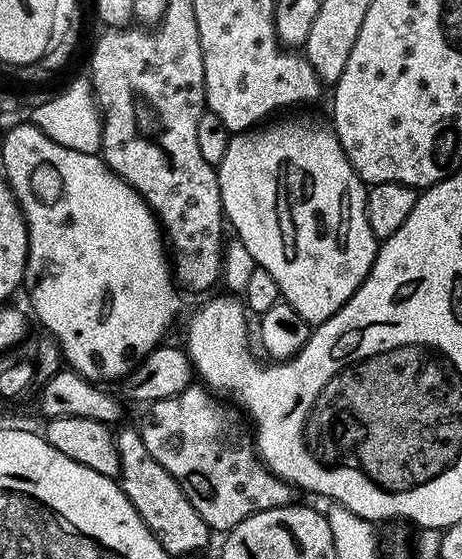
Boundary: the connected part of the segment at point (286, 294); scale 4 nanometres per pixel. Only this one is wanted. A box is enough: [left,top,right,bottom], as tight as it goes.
[217,120,377,326]

